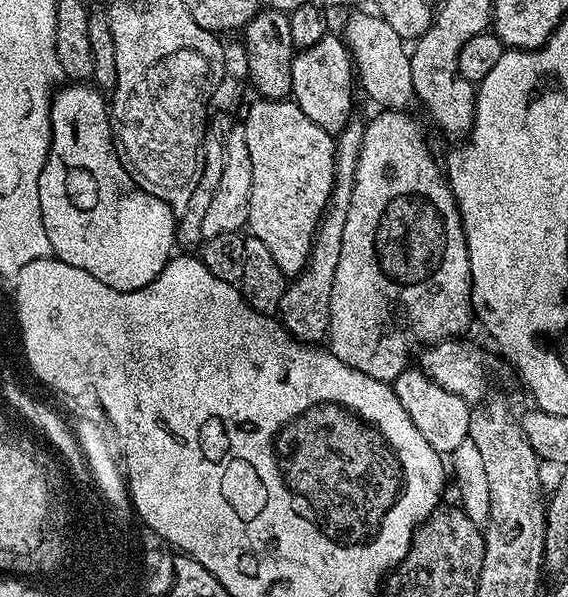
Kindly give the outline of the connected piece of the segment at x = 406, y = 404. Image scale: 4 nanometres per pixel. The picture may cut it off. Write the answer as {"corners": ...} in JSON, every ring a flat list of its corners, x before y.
{"corners":[[418,368,400,370,395,377,393,389,401,408,405,410,409,420,413,420,417,432,421,432,421,436,440,456,454,455,459,445,468,439,472,412,468,399,441,388]]}

